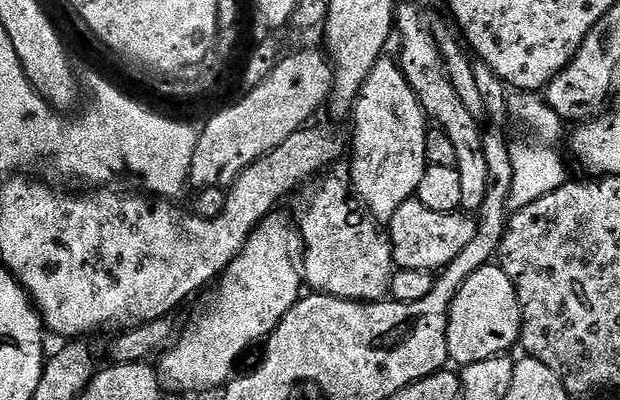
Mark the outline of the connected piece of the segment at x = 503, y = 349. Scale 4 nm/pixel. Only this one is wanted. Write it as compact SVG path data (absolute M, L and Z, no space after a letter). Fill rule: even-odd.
M499 264L478 268L462 284L448 313L448 357L460 368L499 358L520 341L520 305L510 276Z

